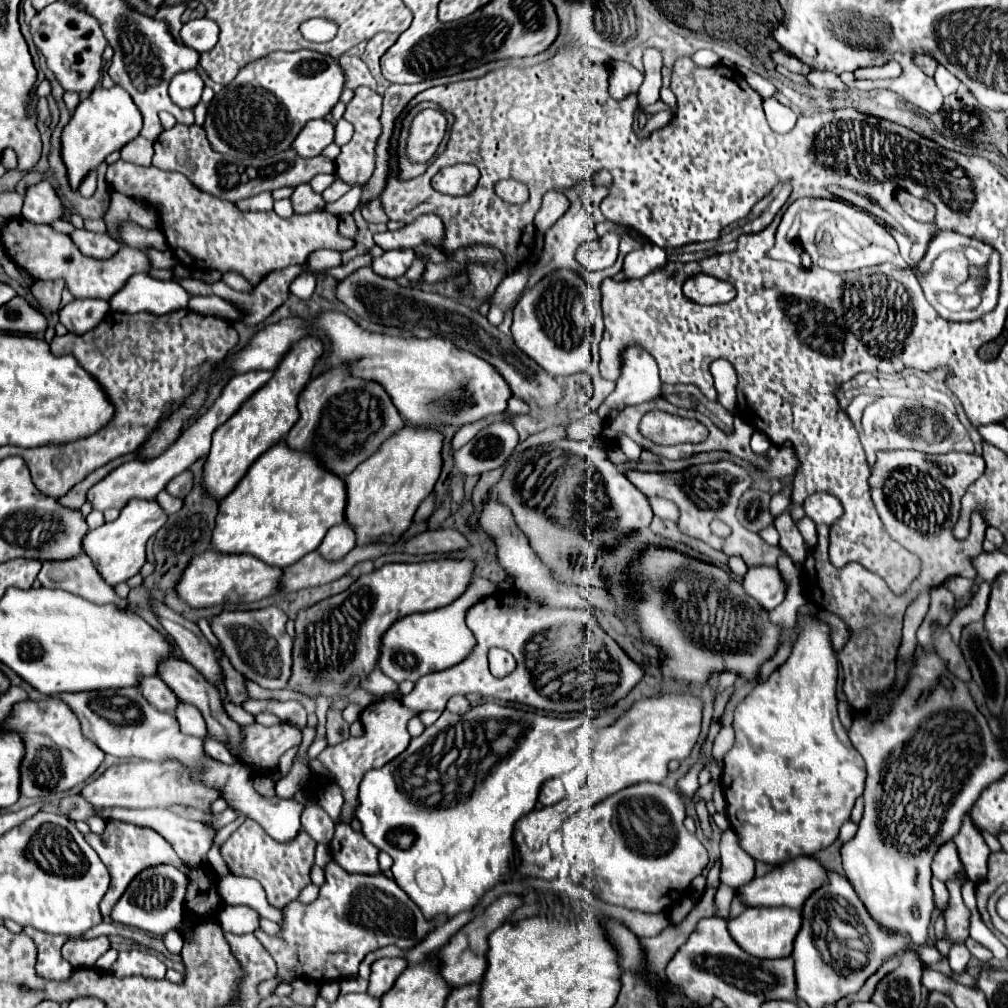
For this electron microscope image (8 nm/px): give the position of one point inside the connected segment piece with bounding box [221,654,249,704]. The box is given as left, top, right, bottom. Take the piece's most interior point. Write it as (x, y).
(236, 692)

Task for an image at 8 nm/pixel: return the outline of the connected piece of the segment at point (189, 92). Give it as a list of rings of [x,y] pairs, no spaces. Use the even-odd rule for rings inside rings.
[[[195,70],[177,74],[169,84],[169,96],[179,108],[193,108],[201,100],[203,80]]]

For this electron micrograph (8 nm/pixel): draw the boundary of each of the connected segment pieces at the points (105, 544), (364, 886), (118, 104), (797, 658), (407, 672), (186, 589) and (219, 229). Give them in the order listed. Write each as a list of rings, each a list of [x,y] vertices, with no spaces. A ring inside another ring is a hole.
[[[131,500],[119,514],[117,520],[105,522],[101,528],[89,530],[83,538],[83,552],[95,562],[101,578],[115,586],[119,582],[125,582],[127,578],[135,576],[139,568],[145,564],[145,544],[149,536],[153,536],[163,522],[167,522],[167,516],[159,508],[155,500]]]
[[[335,860],[325,866],[325,882],[321,884],[317,900],[311,904],[293,900],[281,908],[281,912],[283,922],[279,924],[279,934],[269,936],[261,928],[255,930],[259,942],[277,962],[275,980],[281,984],[291,982],[291,978],[323,982],[355,976],[367,952],[387,944],[409,950],[433,930],[431,922],[423,918],[419,908],[391,878],[383,874],[351,874]]]
[[[113,86],[109,90],[97,88],[87,98],[79,102],[69,124],[61,132],[61,160],[67,168],[69,186],[79,190],[85,176],[105,160],[115,150],[121,150],[127,142],[139,136],[141,130],[141,114],[137,106],[133,106],[131,96],[121,88]]]
[[[811,618],[787,662],[773,670],[763,684],[757,684],[733,712],[735,744],[725,754],[721,788],[727,800],[729,822],[741,836],[741,846],[755,860],[781,864],[831,846],[837,840],[839,828],[849,820],[855,798],[863,794],[863,758],[851,746],[837,714],[837,668],[839,662],[831,644],[829,624]]]
[[[473,578],[469,588],[465,590],[465,594],[461,598],[457,598],[455,602],[451,602],[445,608],[439,608],[435,612],[423,612],[423,614],[411,614],[409,618],[401,618],[399,622],[395,622],[395,626],[391,626],[391,630],[387,630],[385,638],[383,638],[383,650],[379,656],[379,670],[383,674],[387,674],[389,678],[393,678],[395,682],[401,680],[411,680],[417,682],[419,676],[425,676],[429,672],[439,672],[439,670],[447,670],[459,662],[463,662],[475,648],[475,636],[471,634],[471,630],[465,624],[465,612],[467,608],[471,608],[479,598],[493,594],[495,592],[493,582],[485,580],[485,578]]]
[[[203,552],[189,560],[183,570],[175,592],[177,596],[191,608],[209,608],[225,602],[231,604],[249,604],[279,592],[279,568],[267,566],[259,562],[255,556],[247,554],[219,554],[219,552]]]
[[[117,160],[115,164],[107,168],[107,182],[113,186],[113,190],[121,194],[145,198],[147,202],[155,206],[159,204],[161,230],[167,236],[167,244],[173,250],[179,264],[183,264],[185,268],[195,268],[195,270],[221,270],[223,274],[237,272],[245,280],[249,280],[251,286],[257,286],[267,274],[275,270],[283,270],[291,264],[303,264],[309,258],[309,254],[315,250],[329,248],[329,250],[345,252],[355,244],[349,238],[339,236],[337,232],[339,218],[325,210],[311,212],[311,214],[293,214],[291,218],[279,218],[275,212],[241,212],[231,202],[223,202],[219,198],[211,198],[211,194],[203,194],[199,188],[191,186],[191,182],[179,172],[163,172],[155,166],[143,168],[143,166],[129,164],[125,160]]]

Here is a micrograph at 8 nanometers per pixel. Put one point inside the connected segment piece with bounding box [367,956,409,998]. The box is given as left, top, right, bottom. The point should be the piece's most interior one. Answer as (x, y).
(384, 972)

